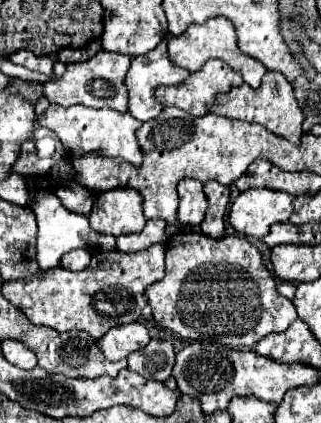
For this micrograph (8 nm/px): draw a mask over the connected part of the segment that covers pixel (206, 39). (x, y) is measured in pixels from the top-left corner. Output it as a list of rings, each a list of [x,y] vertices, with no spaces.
[[[210,18],[208,22],[204,24],[190,24],[186,28],[186,32],[178,38],[168,38],[168,52],[170,52],[170,60],[174,64],[178,64],[180,68],[186,68],[190,72],[196,72],[198,68],[204,66],[206,60],[210,58],[218,58],[218,60],[224,60],[226,64],[230,64],[234,70],[240,70],[242,78],[246,84],[250,84],[252,88],[258,88],[260,86],[260,80],[262,76],[266,74],[266,68],[254,60],[252,56],[246,56],[240,48],[238,48],[238,36],[236,36],[236,30],[234,30],[234,24],[228,20],[228,18]]]

